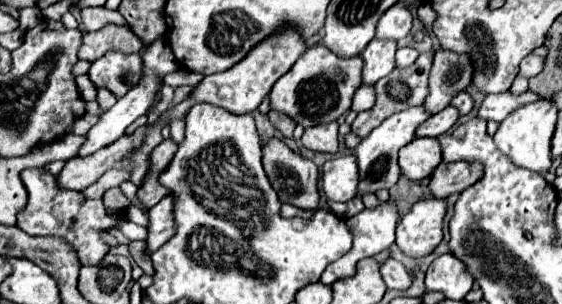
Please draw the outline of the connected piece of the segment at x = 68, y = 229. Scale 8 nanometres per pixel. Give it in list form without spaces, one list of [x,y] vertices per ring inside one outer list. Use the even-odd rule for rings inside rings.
[[[26,168],[20,172],[20,178],[28,190],[28,202],[18,212],[16,226],[30,236],[60,236],[78,248],[80,264],[96,266],[110,250],[102,238],[102,232],[118,228],[122,222],[126,222],[126,212],[108,210],[102,200],[86,198],[82,192],[58,190],[58,186],[54,186],[54,176],[44,168]]]

